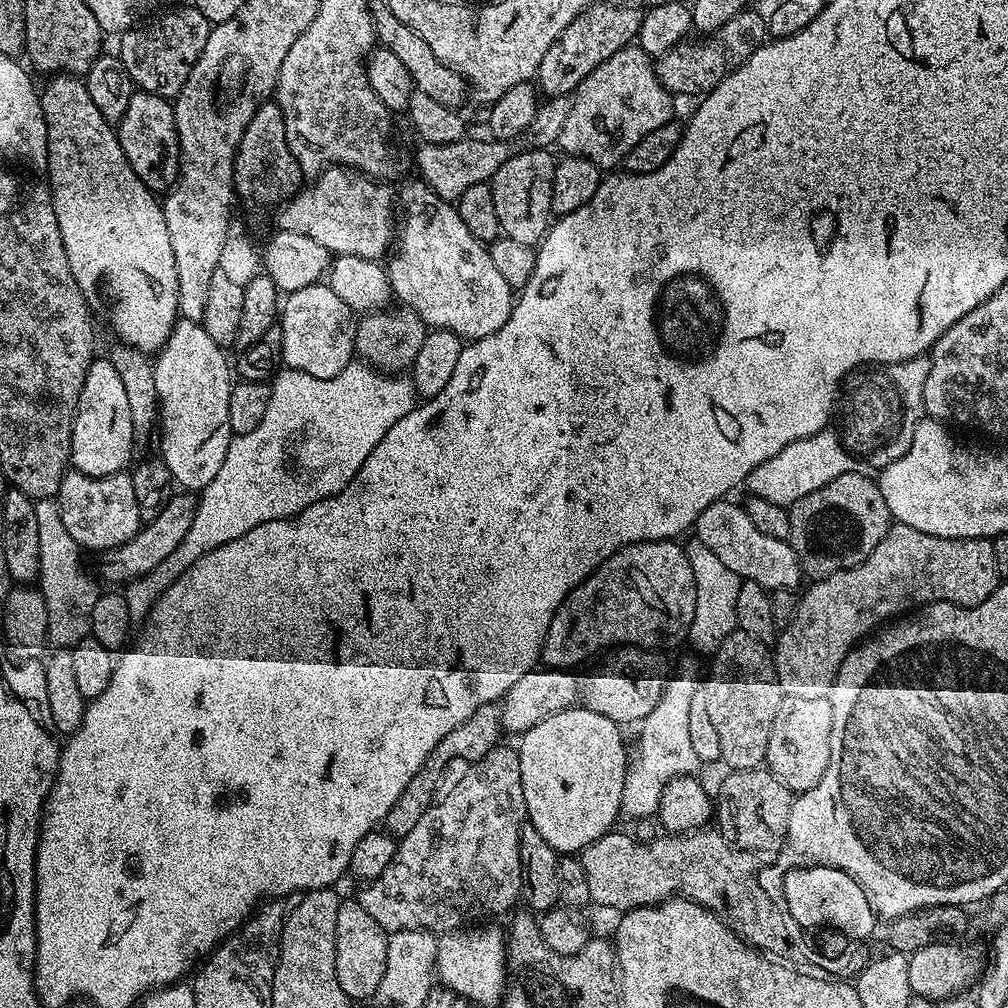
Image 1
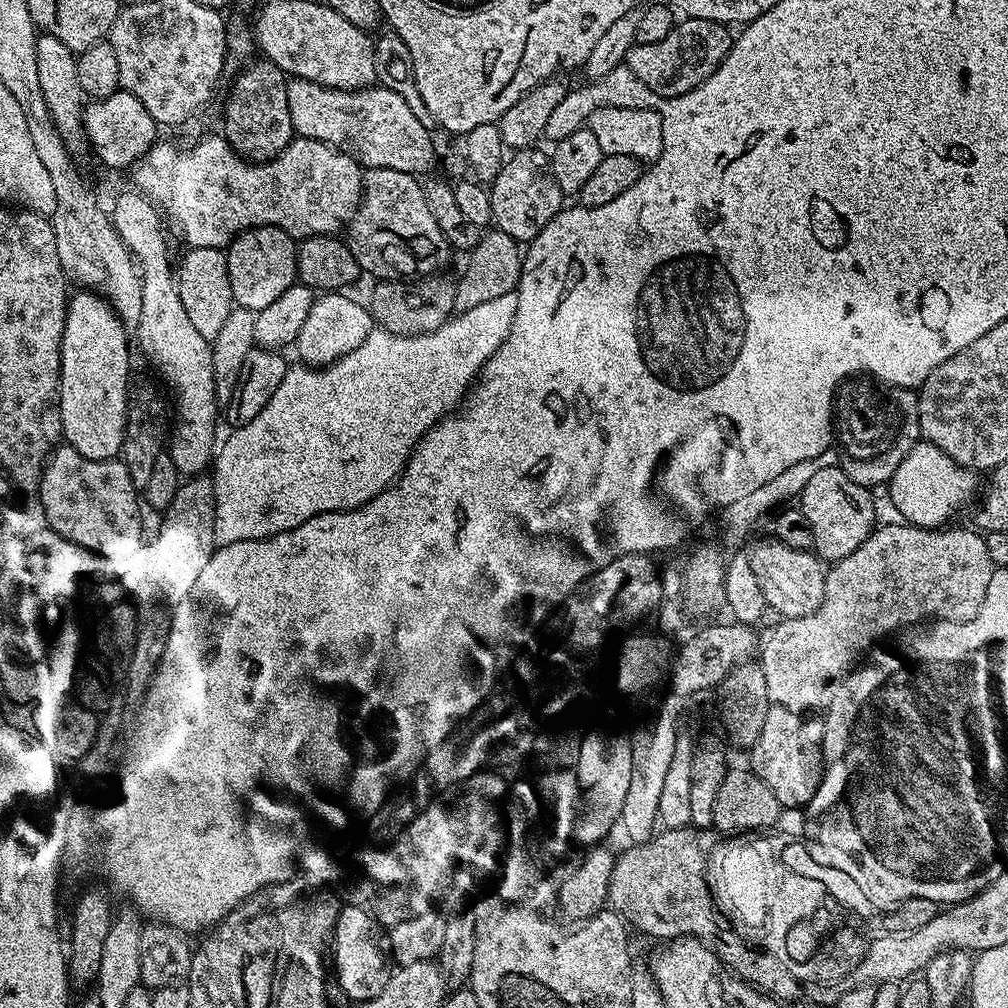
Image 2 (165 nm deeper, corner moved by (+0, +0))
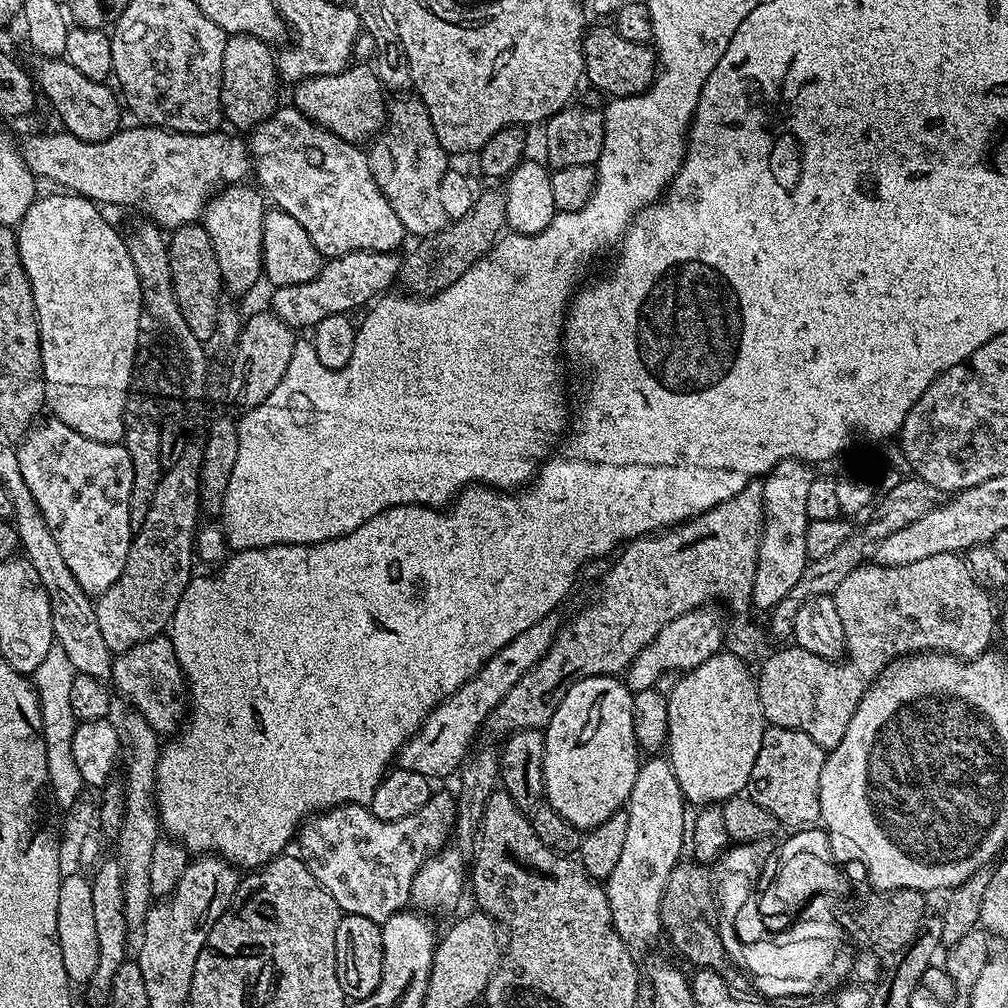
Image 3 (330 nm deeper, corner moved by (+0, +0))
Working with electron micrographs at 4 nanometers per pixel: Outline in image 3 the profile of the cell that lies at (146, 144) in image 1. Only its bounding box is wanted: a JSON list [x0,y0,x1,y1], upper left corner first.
[34,58,122,142]

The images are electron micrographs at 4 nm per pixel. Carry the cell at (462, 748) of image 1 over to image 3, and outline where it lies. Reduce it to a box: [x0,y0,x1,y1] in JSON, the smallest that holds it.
[486,479,766,738]

